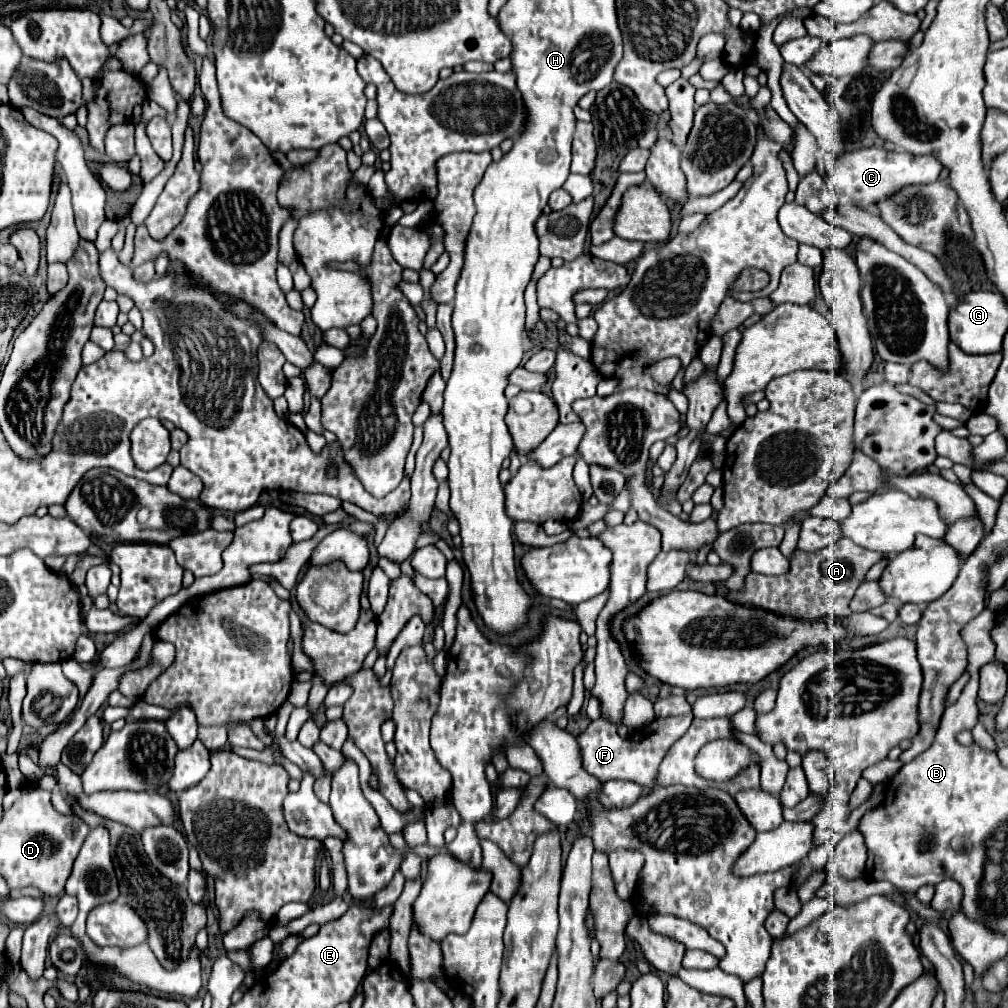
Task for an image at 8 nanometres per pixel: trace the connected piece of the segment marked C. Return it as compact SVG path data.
M871 146L841 154L835 160L833 168L829 168L829 176L823 176L823 180L839 198L847 198L857 208L871 208L877 202L891 198L893 194L897 194L907 186L935 182L939 178L939 172L941 172L941 162L937 162L937 158L915 156L909 152L895 152L895 150Z

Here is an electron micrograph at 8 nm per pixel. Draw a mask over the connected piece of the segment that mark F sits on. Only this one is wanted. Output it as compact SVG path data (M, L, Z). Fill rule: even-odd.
M693 714L687 716L669 716L669 718L657 718L651 724L635 730L631 738L621 738L615 734L613 726L605 720L593 720L589 728L577 736L577 742L583 752L583 766L589 770L589 774L597 776L601 782L607 780L631 780L643 786L657 786L657 776L659 776L659 764L669 752L669 748L687 732L691 726Z

